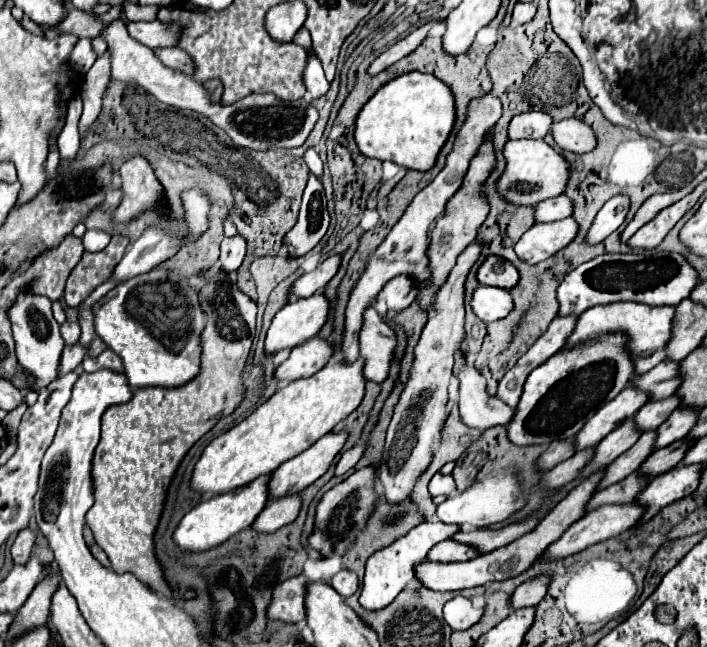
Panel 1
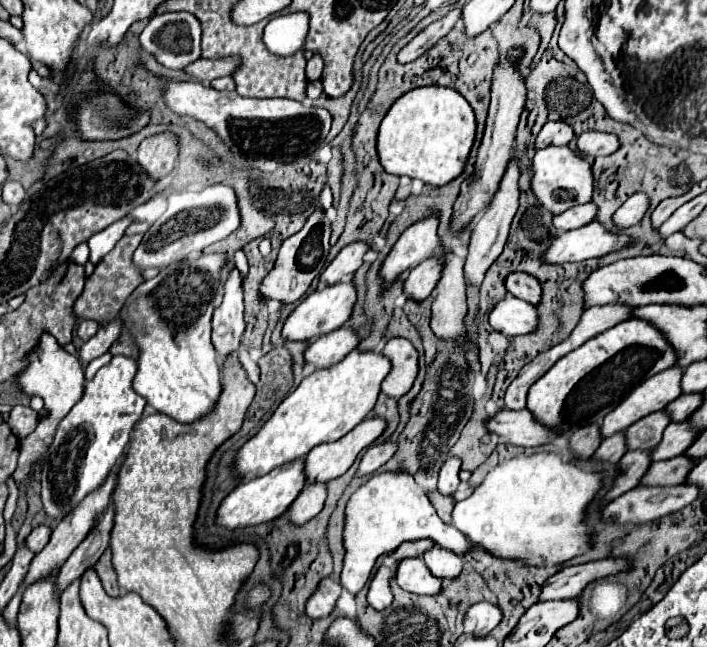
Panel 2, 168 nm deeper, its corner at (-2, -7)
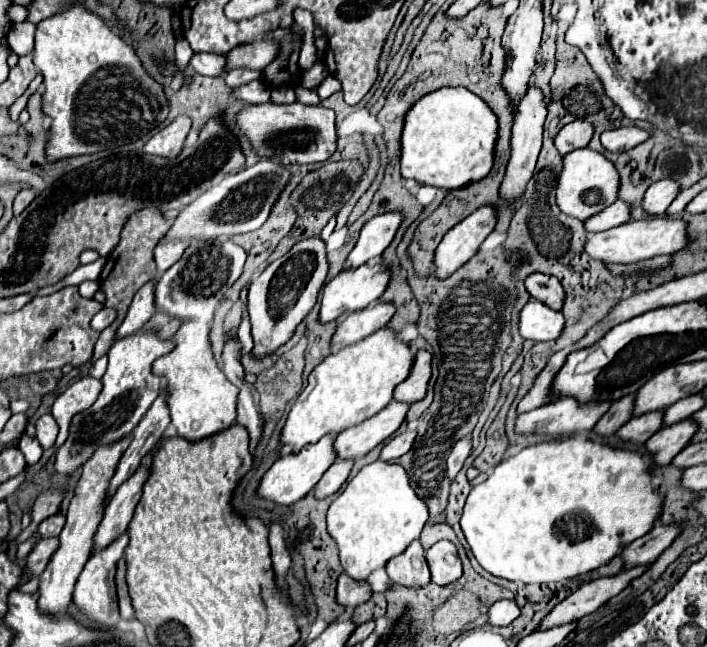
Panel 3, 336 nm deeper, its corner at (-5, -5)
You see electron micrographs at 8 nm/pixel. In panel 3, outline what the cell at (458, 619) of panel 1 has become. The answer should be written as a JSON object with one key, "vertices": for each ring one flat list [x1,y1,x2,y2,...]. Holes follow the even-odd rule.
{"vertices":[[497,601,489,609,489,623,491,625,509,625,521,615,521,609,515,601]]}

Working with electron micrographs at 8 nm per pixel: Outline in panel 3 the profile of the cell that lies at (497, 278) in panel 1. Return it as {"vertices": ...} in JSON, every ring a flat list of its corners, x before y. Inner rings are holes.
{"vertices":[[531,273,525,279,525,287,533,299,539,299,547,307,561,311,563,301,565,301,565,291,563,291,561,281,557,281,555,277,549,277,549,275]]}

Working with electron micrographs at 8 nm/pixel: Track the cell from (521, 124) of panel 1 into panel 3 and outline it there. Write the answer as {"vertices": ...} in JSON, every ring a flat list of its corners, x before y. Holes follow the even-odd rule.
{"vertices":[[577,119,569,125,565,125,557,137,555,137,555,147,559,149,561,155,567,155,575,149,583,149,589,145,591,137,595,133,595,127,587,119]]}

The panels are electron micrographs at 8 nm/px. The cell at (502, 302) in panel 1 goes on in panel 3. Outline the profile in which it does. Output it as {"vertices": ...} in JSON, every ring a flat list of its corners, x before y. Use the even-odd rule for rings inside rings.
{"vertices":[[529,301,519,319,519,331,525,339,553,341,563,333,565,317,561,311,553,311,541,301]]}

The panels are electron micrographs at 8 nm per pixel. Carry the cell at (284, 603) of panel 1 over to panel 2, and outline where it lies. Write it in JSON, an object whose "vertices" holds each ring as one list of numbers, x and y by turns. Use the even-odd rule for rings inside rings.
{"vertices":[[324,577,318,583,316,591,310,595,310,599,306,601,306,615,310,619,328,617,334,609,336,599,340,597,340,593,342,593,342,585,332,577]]}

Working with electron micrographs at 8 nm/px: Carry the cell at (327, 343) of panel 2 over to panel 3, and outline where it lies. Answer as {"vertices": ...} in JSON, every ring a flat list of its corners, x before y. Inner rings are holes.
{"vertices":[[373,303,357,313,349,313,337,327,337,333,333,337,333,345,353,345,365,337,369,337,371,333,375,333,377,329,385,327,389,323,389,319,395,313,395,305,393,303]]}

